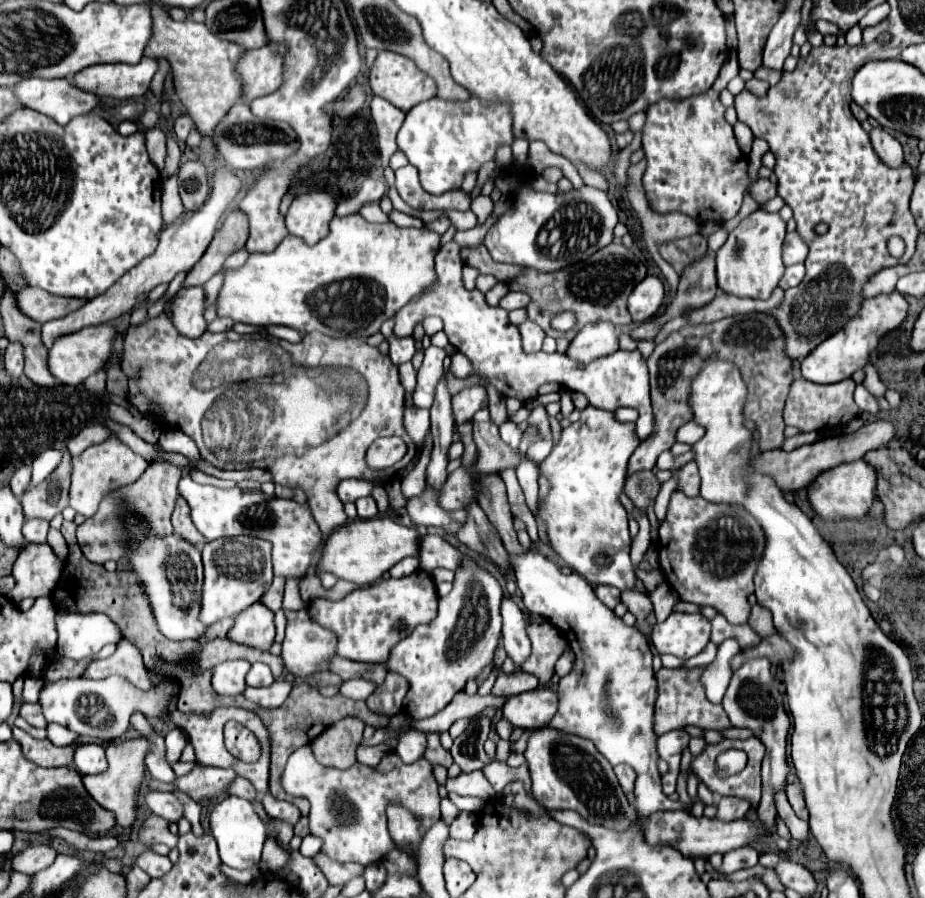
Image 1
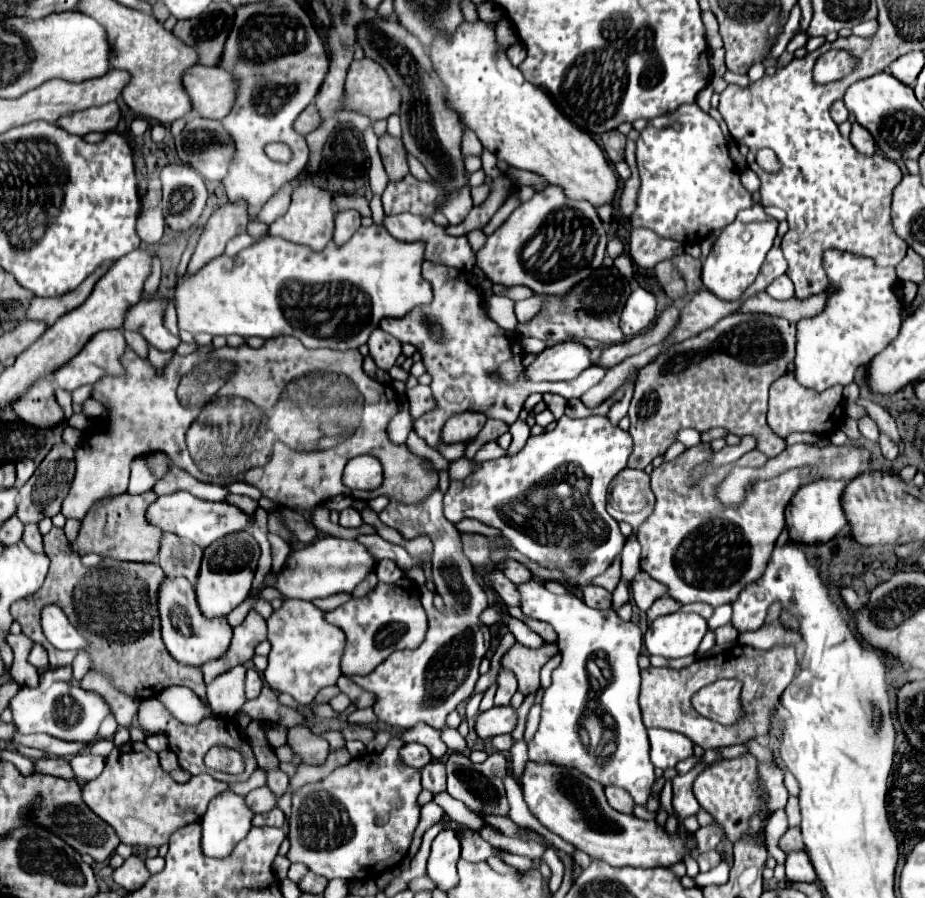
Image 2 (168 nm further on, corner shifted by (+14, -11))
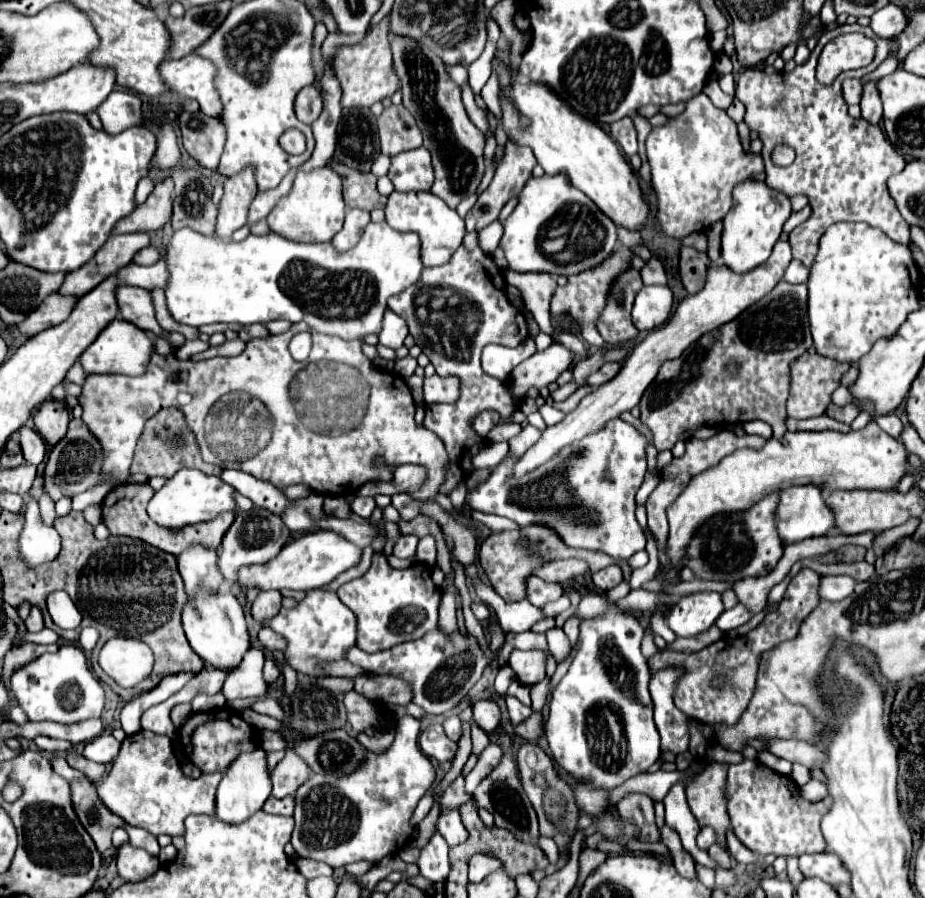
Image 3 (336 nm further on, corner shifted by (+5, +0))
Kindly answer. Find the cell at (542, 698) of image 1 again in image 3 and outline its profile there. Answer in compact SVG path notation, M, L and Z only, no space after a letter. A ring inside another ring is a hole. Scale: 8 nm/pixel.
M491 699L477 701L477 703L473 705L473 717L475 717L477 725L479 725L483 731L491 733L491 731L495 731L495 729L499 727L501 707L499 707L495 701L491 701Z

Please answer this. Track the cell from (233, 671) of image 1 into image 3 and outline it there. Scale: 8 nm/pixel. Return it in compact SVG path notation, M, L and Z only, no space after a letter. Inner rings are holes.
M251 647L237 669L231 671L231 675L225 679L223 695L227 701L233 699L245 699L245 697L259 697L267 691L267 683L263 681L263 651Z

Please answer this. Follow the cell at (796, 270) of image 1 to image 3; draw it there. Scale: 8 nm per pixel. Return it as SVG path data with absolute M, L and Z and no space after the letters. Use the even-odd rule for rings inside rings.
M793 259L791 265L787 267L783 279L785 279L787 283L807 283L807 279L809 279L809 269L807 269L801 261L795 261L795 259Z

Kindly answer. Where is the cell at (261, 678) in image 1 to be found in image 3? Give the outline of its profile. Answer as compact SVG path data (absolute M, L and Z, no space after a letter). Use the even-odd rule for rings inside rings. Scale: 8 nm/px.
M267 653L267 657L265 657L263 675L265 675L265 681L267 681L267 685L273 685L273 683L279 679L279 675L281 675L281 671L279 671L279 667L277 667L275 659L271 657L271 653Z

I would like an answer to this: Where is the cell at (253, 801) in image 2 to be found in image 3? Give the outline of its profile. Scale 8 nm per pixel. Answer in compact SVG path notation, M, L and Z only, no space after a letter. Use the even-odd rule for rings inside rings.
M287 751L287 755L277 763L277 767L271 771L271 781L273 781L273 797L287 797L297 791L299 785L303 785L311 775L311 769L307 763L295 753Z

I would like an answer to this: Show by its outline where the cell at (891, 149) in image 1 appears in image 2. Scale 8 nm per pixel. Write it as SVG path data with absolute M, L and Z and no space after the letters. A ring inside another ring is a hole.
M858 122L852 124L850 142L852 142L854 148L860 150L862 154L874 154L874 138L872 138L870 132L868 132L866 128L862 128Z

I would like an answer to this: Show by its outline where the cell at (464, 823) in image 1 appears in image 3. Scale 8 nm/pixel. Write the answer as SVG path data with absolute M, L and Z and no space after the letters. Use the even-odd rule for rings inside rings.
M443 811L439 817L439 833L447 841L449 847L455 847L459 843L467 841L467 829L461 823L459 811Z

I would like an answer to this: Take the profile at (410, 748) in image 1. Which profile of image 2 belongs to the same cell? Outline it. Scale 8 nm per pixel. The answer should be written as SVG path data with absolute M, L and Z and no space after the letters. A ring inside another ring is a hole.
M406 744L402 748L402 760L412 768L424 768L426 764L434 762L434 756L424 744Z

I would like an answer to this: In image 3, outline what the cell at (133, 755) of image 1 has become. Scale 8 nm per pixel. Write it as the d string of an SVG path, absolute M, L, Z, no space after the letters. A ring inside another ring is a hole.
M137 731L135 735L127 735L125 741L121 743L121 751L117 753L109 773L105 773L95 785L101 801L119 817L123 817L129 825L143 827L153 835L183 835L183 821L191 813L203 813L203 815L213 815L215 811L215 789L221 781L223 773L203 773L199 779L191 779L183 775L179 761L173 755L171 739L165 735L155 735L151 731Z

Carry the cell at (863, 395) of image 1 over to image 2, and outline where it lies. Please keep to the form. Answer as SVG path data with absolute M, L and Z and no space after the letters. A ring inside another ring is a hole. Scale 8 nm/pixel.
M866 416L866 418L858 420L858 426L860 426L860 432L862 432L862 436L864 436L866 440L870 440L870 442L878 442L880 430L878 430L878 426L874 424L874 420L870 420L870 418Z

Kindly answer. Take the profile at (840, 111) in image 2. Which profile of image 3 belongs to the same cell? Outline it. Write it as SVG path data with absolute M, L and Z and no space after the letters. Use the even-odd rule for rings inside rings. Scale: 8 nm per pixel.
M845 79L841 87L843 87L843 99L847 105L857 105L861 101L863 87L859 79Z

